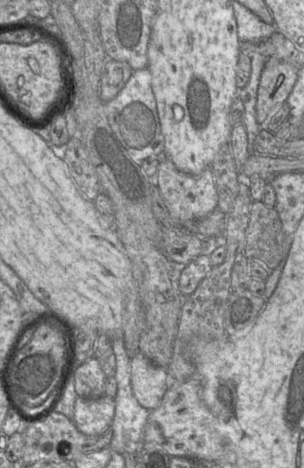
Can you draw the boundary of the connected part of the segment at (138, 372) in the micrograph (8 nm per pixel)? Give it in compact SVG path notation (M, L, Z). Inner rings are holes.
M138 352L131 358L131 386L138 403L153 411L158 408L168 390L166 369L153 364Z

